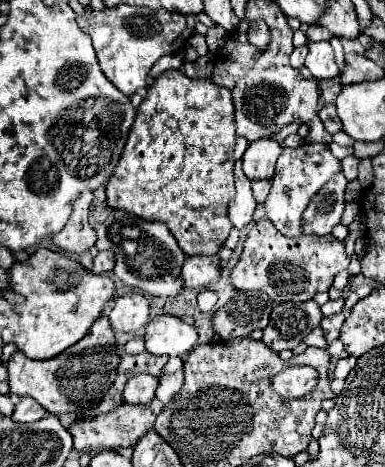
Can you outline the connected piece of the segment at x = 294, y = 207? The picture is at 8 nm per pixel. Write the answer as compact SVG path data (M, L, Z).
M304 143L300 147L284 147L284 153L280 155L280 161L276 163L276 173L272 177L272 189L266 199L266 213L268 219L274 223L276 229L280 229L286 237L298 237L300 235L300 215L306 209L310 197L330 181L336 173L340 173L340 161L330 153L328 145L322 143Z

